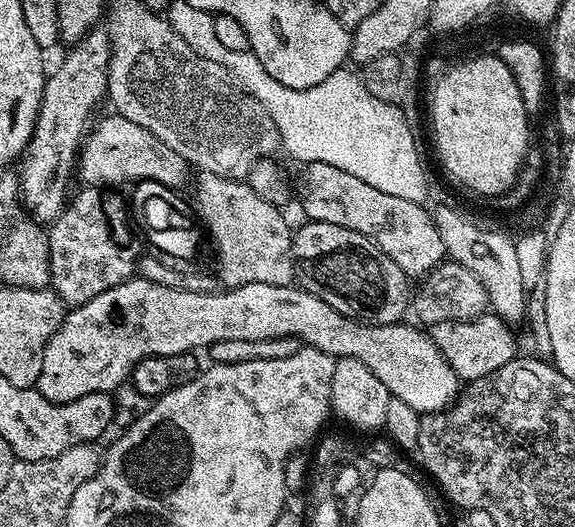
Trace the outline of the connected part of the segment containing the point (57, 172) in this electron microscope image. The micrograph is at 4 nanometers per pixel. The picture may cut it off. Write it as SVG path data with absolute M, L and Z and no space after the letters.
M103 28L91 30L82 39L73 44L67 51L68 55L61 61L58 68L51 70L46 77L46 84L42 90L40 113L36 117L34 132L30 143L26 146L20 160L20 202L31 219L37 219L43 225L49 225L58 218L62 208L68 203L68 181L76 169L77 157L83 142L88 121L96 105L106 95L107 77L110 66L110 39Z

